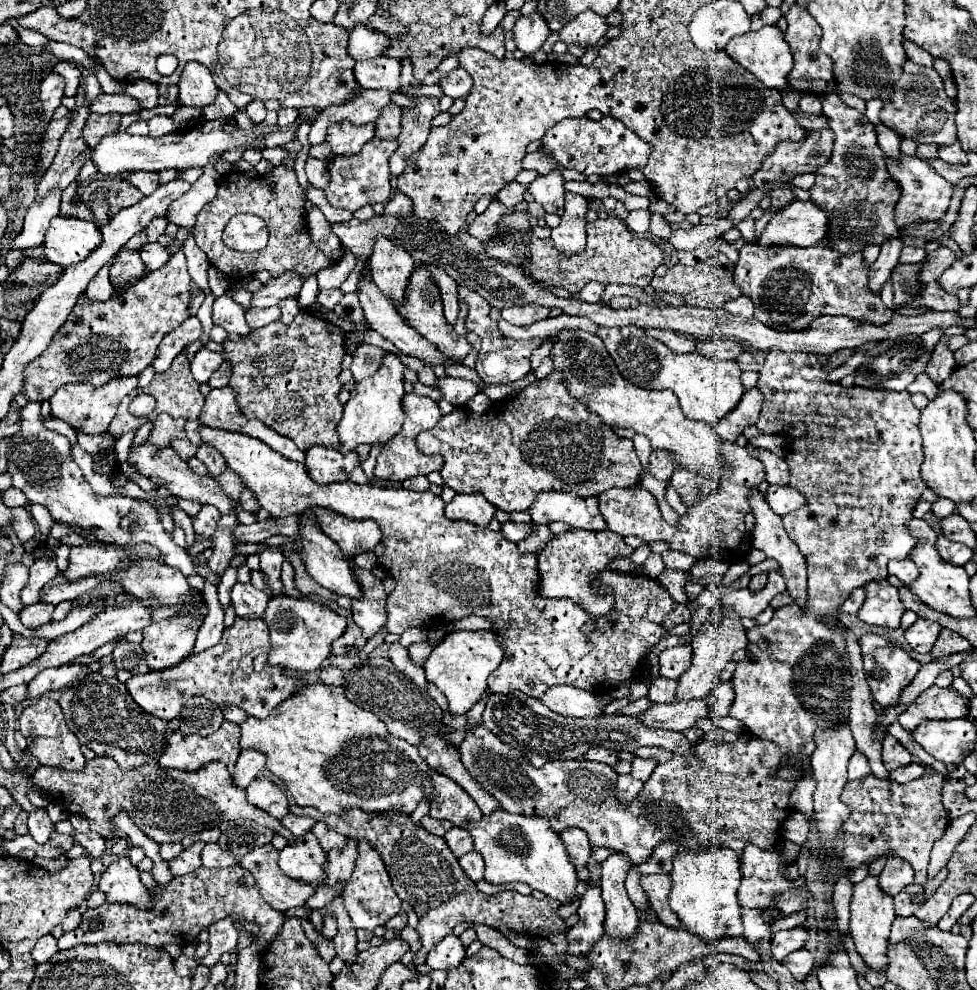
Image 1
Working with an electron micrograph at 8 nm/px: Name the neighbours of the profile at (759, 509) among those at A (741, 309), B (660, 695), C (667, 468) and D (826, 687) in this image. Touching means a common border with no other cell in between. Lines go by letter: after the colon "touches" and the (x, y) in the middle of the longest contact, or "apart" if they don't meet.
A: apart
B: apart
C: apart
D: touches (804, 560)

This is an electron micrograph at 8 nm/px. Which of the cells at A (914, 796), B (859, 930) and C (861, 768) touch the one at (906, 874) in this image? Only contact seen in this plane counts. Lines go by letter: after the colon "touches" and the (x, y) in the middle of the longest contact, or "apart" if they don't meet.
A: touches (908, 862)
B: touches (883, 889)
C: apart

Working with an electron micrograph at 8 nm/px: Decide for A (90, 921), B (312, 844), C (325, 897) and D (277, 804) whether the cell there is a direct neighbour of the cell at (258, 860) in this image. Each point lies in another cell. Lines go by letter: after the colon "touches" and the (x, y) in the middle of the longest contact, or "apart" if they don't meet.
A: touches (258, 889)
B: touches (291, 877)
C: touches (309, 897)
D: apart

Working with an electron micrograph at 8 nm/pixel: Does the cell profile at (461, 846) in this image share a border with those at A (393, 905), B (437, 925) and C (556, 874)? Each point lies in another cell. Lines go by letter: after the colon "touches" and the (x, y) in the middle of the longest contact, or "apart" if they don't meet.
A: apart
B: touches (449, 848)
C: touches (470, 836)

